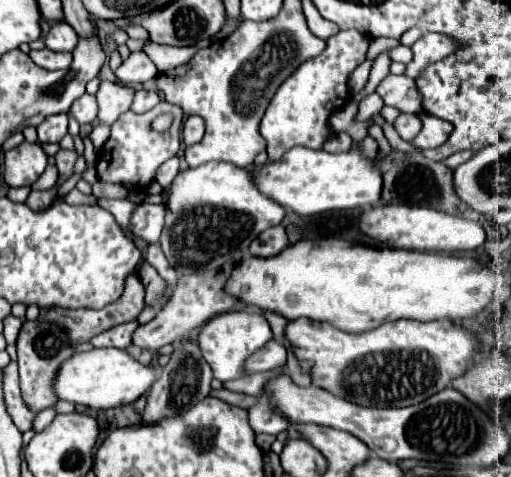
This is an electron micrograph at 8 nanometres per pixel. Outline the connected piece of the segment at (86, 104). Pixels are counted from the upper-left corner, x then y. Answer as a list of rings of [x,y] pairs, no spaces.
[[[84,93],[80,99],[74,101],[72,105],[72,115],[80,121],[80,123],[92,123],[98,115],[98,105],[96,105],[96,97]]]

